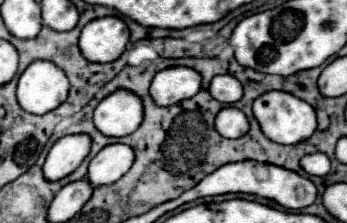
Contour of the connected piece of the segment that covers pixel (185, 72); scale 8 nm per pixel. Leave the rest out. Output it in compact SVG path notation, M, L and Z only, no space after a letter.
M169 67L159 71L149 87L149 95L159 107L169 107L193 97L201 89L201 75L189 67Z

